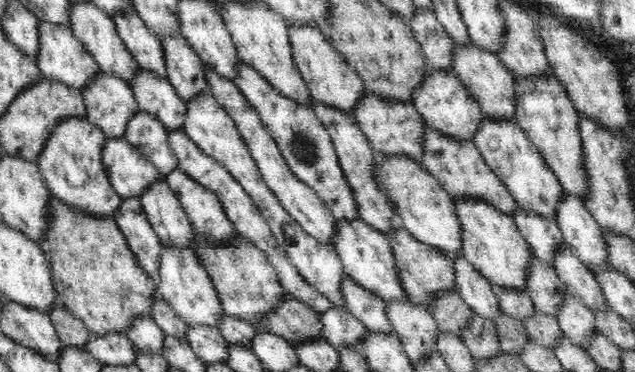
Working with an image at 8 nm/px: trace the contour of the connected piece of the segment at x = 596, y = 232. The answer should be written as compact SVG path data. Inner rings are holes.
M563 191L555 221L573 253L593 272L609 265L603 230L583 200Z

